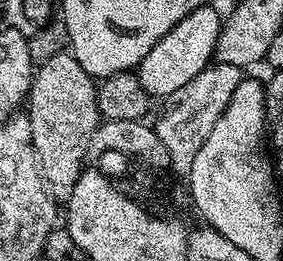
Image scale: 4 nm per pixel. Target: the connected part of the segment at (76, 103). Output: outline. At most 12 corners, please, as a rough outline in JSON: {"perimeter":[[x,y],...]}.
{"perimeter":[[70,51],[38,65],[25,111],[47,192],[66,202],[101,123]]}

